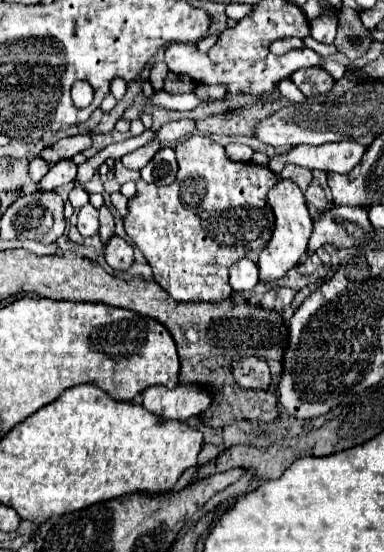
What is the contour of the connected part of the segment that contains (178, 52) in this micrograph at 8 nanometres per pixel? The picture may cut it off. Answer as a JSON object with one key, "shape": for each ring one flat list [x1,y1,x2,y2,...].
{"shape":[[172,44,166,48,164,52,164,60,170,68,170,72,174,74,184,74,190,76,196,84,208,84,208,86,216,86,222,84,228,88,228,94,238,96,238,94,248,94,248,96,260,96,260,94,272,94,276,84,282,78,288,78,292,72,296,72,298,68,310,68,310,66,318,66,320,64,320,56,310,50,310,48,296,48,290,50,284,56,274,56,268,54,268,58,258,60,258,62,236,62,236,64,214,64,208,54,202,54,198,50,196,44]]}

